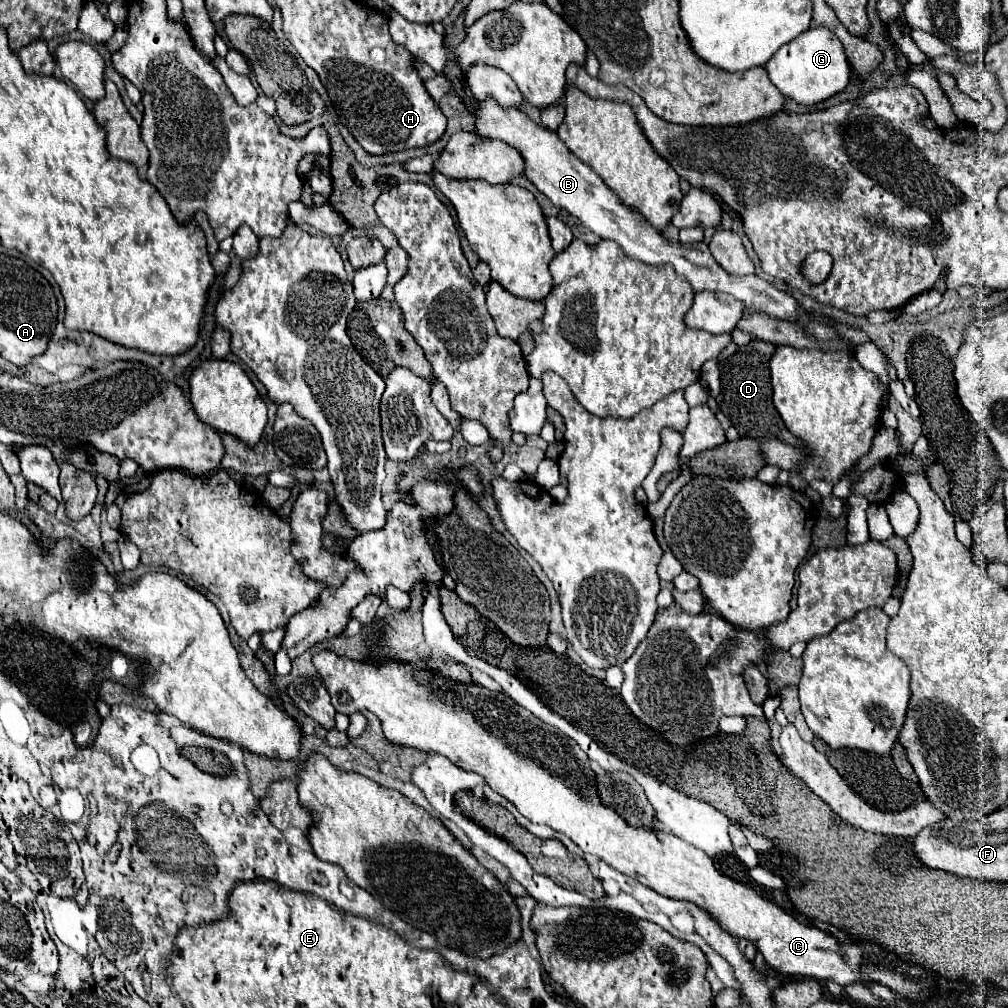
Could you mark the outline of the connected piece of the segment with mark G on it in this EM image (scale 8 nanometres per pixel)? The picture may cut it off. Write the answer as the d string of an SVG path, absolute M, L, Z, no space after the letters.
M813 26L789 44L781 46L781 50L769 58L765 70L771 82L783 92L783 96L793 98L803 106L819 104L849 84L849 62L845 60L843 46L837 36L823 26Z

